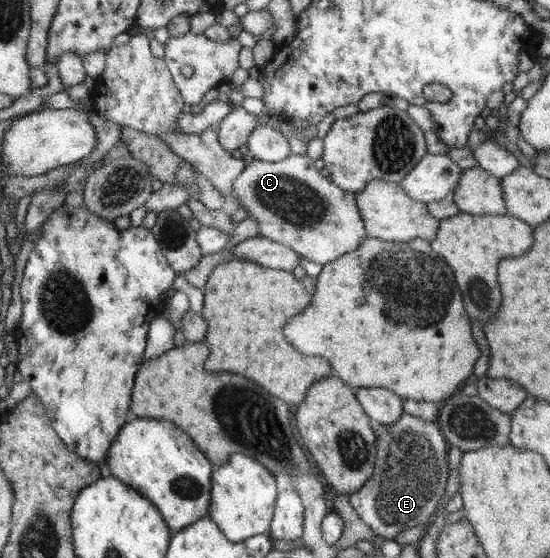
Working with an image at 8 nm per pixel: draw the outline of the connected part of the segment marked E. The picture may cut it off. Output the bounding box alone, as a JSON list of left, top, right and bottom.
[348,413,449,539]

